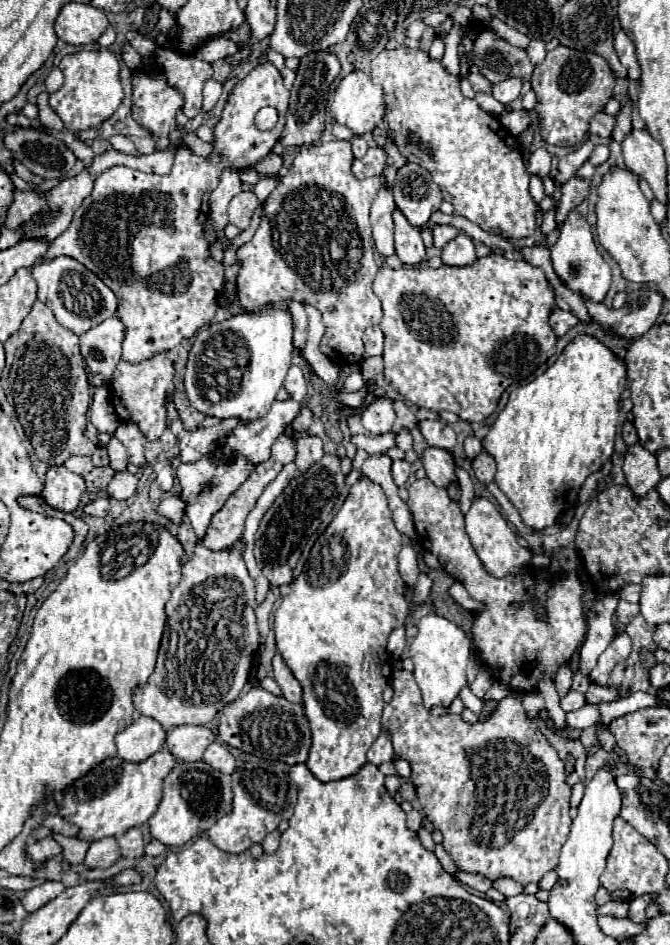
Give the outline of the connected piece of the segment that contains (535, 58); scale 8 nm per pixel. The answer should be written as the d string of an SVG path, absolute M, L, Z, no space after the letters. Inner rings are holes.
M531 40L529 48L527 48L527 56L531 58L531 62L533 64L539 64L541 60L545 60L545 54L547 54L545 44L541 40Z

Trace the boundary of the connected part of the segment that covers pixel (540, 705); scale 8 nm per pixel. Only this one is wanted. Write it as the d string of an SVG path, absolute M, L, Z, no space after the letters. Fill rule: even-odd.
M531 692L531 694L525 694L523 696L523 708L527 712L527 716L531 720L535 720L539 716L539 712L545 708L545 702L543 702L543 696L539 692Z

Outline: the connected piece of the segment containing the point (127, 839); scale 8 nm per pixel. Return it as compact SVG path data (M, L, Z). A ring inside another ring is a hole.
M139 828L127 830L117 842L119 842L119 848L121 848L121 856L131 858L131 860L143 856L143 846L145 846L145 842L143 842L143 836L141 836Z

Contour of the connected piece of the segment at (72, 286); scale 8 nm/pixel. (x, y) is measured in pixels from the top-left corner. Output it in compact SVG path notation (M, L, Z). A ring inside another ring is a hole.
M59 256L49 262L39 262L33 266L33 278L37 282L37 298L53 310L57 322L63 328L71 330L77 336L111 318L117 310L117 298L113 290L73 258Z

